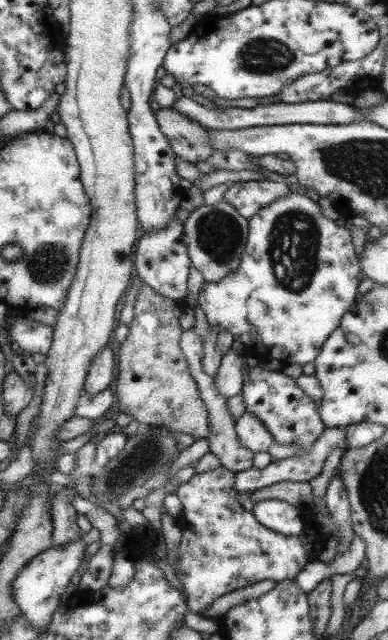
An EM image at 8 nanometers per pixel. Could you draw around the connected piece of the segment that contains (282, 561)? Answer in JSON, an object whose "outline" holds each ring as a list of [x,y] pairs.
{"outline":[[[223,466],[209,471],[193,473],[191,478],[177,486],[175,491],[182,505],[185,527],[176,557],[175,576],[180,581],[187,600],[185,605],[190,612],[199,614],[217,597],[235,589],[247,587],[263,579],[271,581],[294,581],[295,576],[305,567],[307,556],[298,537],[279,535],[263,527],[251,512],[243,510],[236,501],[234,473]]]}

